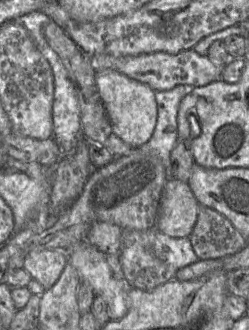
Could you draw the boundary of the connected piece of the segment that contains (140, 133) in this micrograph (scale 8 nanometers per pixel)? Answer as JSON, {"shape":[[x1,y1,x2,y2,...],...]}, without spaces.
{"shape":[[110,69,96,72,96,84,114,134,133,148,145,144,152,136,157,121,155,91]]}

